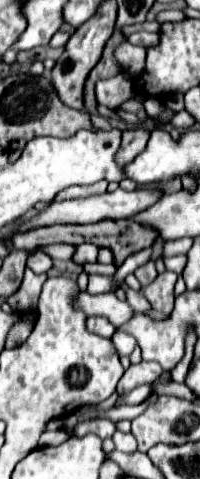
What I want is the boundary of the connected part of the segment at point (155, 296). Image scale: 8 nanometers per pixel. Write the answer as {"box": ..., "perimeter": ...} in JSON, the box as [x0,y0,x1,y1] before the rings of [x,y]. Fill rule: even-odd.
{"box":[142,272,176,314],"perimeter":[[[174,272],[158,274],[158,278],[142,288],[142,296],[154,306],[154,310],[162,314],[170,314],[174,310],[174,284],[176,284]]]}

